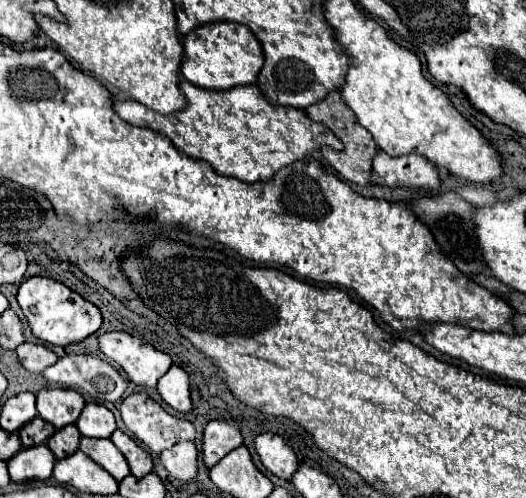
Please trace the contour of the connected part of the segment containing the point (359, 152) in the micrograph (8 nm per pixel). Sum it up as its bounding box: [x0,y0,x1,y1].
[306,91,378,187]

